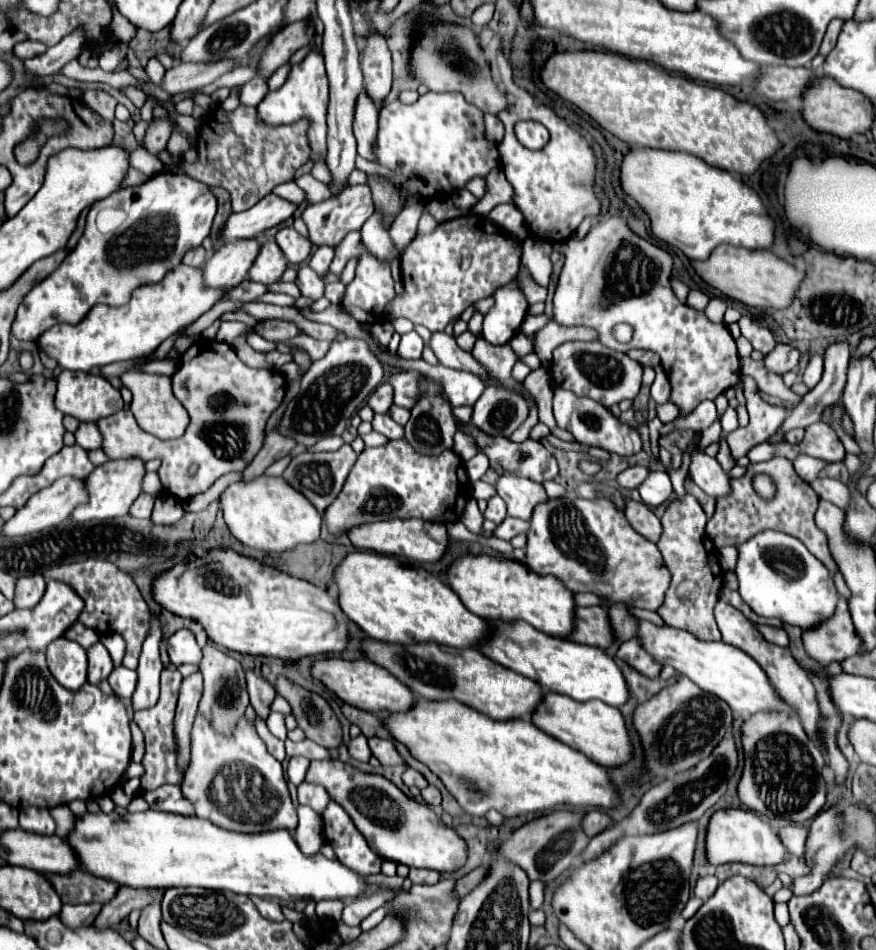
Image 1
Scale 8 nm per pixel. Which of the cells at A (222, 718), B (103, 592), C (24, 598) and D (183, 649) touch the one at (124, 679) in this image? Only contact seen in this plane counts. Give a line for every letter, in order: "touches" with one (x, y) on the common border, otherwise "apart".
A: apart
B: touches (128, 668)
C: apart
D: apart

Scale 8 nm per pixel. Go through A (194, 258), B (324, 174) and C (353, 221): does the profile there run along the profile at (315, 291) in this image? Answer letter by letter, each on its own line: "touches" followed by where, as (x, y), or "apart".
A: apart
B: apart
C: apart

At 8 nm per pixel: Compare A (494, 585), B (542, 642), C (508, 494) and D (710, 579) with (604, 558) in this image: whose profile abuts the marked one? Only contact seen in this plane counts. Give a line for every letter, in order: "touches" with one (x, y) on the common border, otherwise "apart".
A: touches (549, 574)
B: apart
C: touches (535, 506)
D: touches (668, 572)

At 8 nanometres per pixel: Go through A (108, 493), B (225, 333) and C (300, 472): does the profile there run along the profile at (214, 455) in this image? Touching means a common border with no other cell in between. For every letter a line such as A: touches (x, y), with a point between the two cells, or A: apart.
A: touches (128, 458)
B: touches (223, 341)
C: apart

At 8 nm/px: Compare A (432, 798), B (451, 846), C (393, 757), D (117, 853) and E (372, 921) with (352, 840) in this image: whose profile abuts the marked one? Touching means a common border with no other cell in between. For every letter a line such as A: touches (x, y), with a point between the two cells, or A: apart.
A: apart
B: touches (357, 828)
C: apart
D: touches (351, 868)
E: apart

